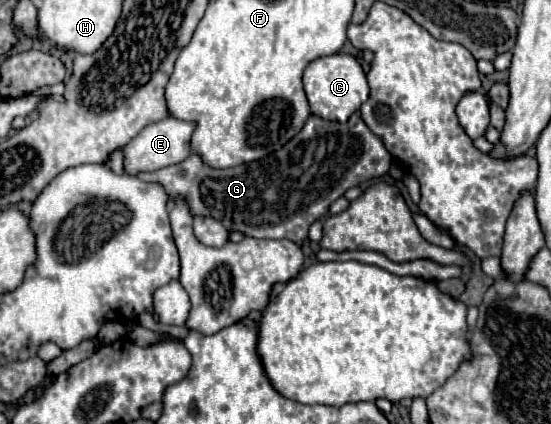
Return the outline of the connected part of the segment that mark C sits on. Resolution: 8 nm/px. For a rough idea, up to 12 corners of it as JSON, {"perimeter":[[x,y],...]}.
{"perimeter":[[350,54],[312,60],[312,114],[346,122],[370,94]]}

